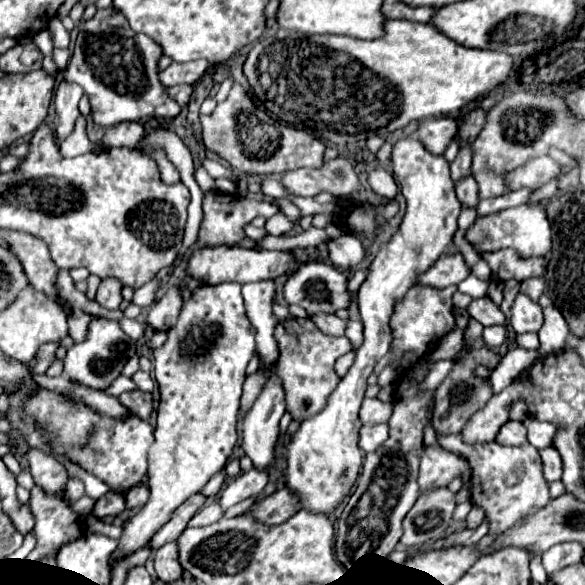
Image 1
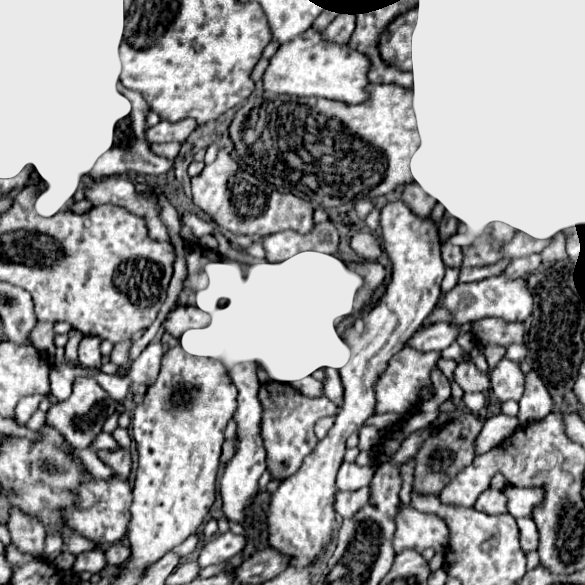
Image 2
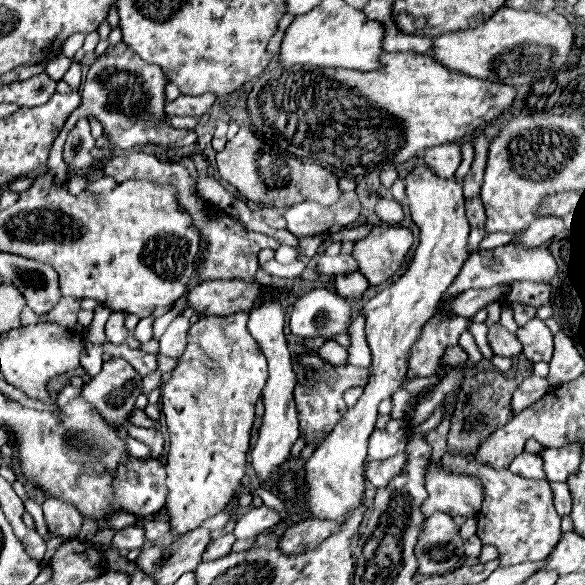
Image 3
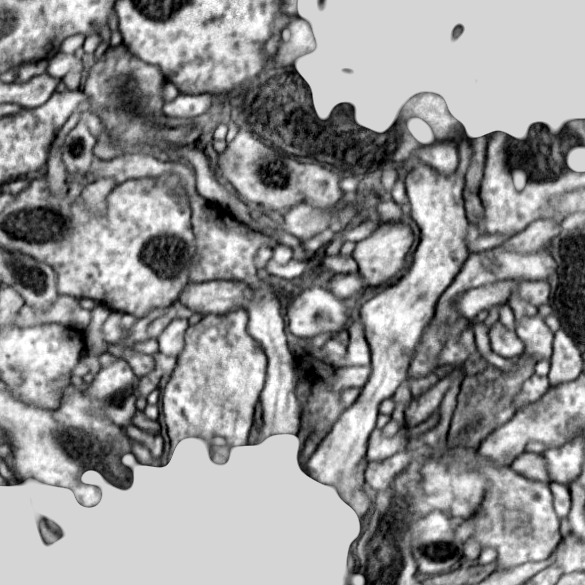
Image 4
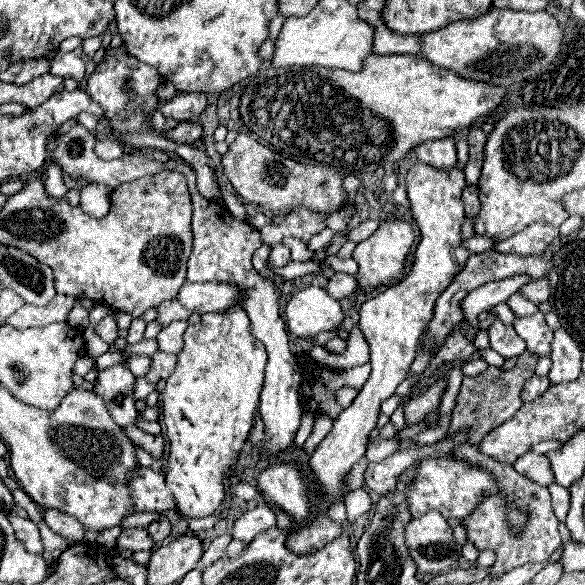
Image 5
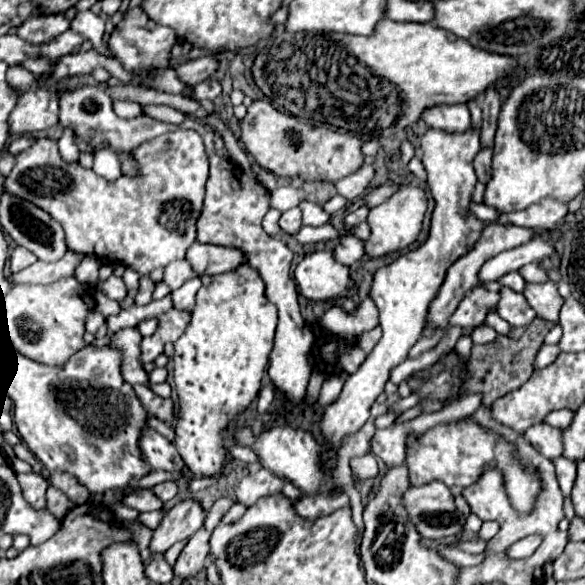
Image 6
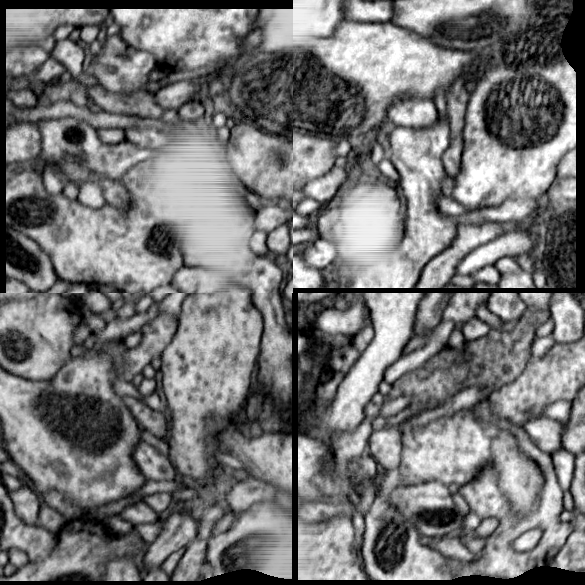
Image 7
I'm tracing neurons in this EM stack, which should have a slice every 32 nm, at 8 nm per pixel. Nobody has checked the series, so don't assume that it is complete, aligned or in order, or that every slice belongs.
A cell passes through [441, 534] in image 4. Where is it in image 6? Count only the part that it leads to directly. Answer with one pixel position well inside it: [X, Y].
[430, 508]

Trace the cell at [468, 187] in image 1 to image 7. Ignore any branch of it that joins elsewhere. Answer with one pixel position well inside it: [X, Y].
[451, 160]

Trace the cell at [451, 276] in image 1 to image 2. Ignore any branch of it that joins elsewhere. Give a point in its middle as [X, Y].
[437, 337]

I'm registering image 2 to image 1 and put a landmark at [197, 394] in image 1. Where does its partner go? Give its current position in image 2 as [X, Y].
[177, 453]

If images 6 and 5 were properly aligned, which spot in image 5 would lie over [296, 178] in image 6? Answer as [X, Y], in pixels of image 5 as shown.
[282, 214]

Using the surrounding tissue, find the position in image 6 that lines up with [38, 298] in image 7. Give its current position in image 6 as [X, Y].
[53, 282]

